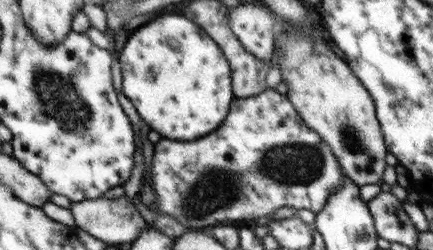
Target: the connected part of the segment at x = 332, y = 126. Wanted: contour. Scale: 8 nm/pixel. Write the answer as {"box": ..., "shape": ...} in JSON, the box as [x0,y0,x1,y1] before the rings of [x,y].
{"box":[273,22,388,187],"shape":[[[280,22],[274,29],[273,46],[275,46],[275,51],[282,52],[276,67],[281,71],[282,80],[285,81],[287,90],[289,90],[286,95],[290,98],[298,116],[309,128],[317,131],[319,136],[331,147],[342,172],[347,174],[358,187],[365,186],[365,184],[380,184],[383,181],[385,166],[387,166],[385,156],[387,156],[388,150],[384,134],[376,117],[371,95],[350,69],[347,61],[329,40],[319,41],[319,38],[315,36],[304,36],[298,31],[296,33],[282,32]]]}

